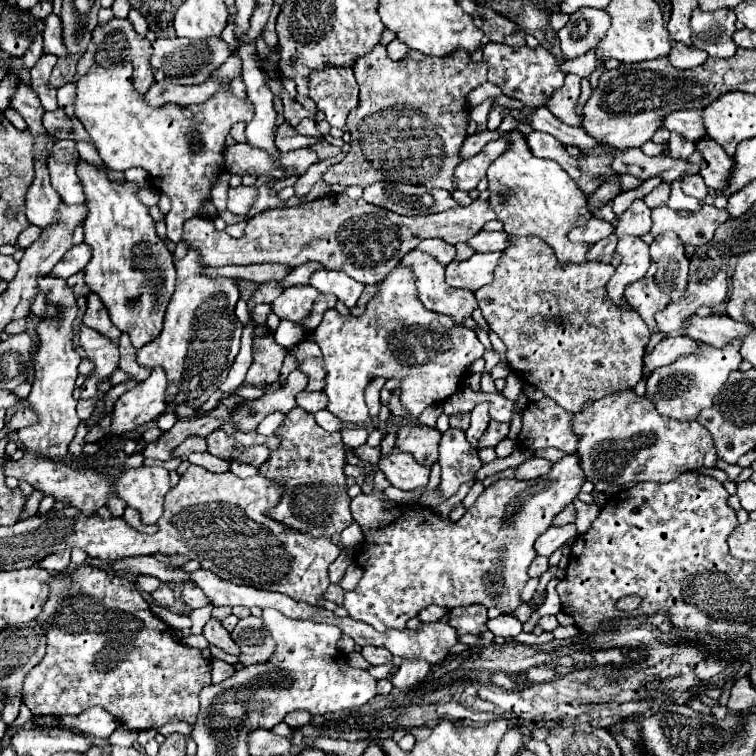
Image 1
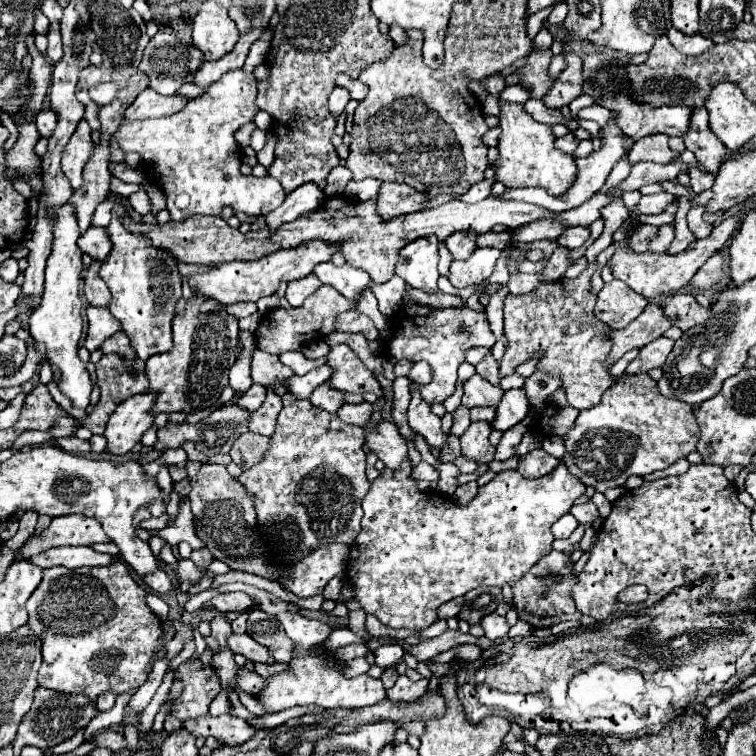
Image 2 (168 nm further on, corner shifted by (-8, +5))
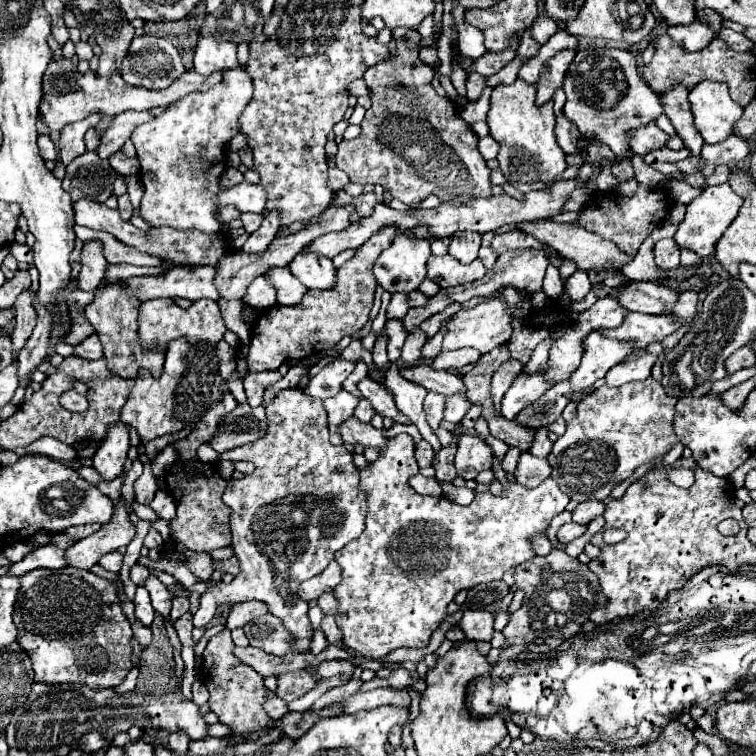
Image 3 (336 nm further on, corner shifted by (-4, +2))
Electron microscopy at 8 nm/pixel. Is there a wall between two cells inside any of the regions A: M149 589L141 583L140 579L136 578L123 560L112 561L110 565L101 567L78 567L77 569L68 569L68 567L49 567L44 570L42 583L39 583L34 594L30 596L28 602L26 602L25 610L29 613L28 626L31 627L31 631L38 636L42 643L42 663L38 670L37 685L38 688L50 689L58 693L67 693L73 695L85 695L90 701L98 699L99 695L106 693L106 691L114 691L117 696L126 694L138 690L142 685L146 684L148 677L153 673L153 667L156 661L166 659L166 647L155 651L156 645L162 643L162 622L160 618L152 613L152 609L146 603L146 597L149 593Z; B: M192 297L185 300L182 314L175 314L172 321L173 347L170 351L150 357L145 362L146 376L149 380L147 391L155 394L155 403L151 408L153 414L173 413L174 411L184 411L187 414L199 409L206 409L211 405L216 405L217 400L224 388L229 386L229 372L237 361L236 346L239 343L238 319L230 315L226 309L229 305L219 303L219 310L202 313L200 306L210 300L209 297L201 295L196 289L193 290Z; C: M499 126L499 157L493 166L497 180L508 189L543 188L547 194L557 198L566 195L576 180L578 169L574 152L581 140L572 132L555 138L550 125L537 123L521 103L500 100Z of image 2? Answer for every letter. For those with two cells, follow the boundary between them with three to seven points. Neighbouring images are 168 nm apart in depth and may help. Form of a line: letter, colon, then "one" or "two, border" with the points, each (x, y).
A: one
B: one
C: two, border (555, 138), (554, 145), (559, 150), (573, 156)

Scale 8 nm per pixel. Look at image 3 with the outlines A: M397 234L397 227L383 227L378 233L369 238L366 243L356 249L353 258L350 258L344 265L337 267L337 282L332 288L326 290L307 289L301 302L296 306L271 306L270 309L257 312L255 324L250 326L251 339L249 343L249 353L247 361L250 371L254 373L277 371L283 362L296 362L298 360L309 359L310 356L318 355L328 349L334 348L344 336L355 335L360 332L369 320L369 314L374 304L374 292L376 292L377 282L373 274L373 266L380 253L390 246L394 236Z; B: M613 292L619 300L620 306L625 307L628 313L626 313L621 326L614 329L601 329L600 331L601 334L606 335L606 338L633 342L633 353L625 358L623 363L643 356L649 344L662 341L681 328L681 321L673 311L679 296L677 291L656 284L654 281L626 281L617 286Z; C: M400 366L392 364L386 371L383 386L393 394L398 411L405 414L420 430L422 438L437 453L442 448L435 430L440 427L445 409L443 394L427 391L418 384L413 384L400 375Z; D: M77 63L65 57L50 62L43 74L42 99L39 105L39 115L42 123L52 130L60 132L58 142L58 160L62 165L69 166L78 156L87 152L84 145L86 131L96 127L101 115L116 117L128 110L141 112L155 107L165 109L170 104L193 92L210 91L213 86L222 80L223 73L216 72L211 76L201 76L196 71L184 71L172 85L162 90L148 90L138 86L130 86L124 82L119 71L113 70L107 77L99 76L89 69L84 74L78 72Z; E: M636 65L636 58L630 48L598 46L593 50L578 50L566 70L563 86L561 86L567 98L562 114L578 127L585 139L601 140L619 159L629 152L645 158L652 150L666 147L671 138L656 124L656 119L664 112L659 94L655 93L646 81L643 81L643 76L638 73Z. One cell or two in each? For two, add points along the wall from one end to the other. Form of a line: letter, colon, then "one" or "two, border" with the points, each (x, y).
A: one
B: two, border (628, 312), (639, 311), (650, 314), (673, 312)
C: two, border (427, 391), (422, 401), (422, 409), (425, 413), (427, 424), (434, 431)
D: two, border (100, 115), (97, 112), (88, 114), (82, 119), (67, 123), (59, 131)
E: two, border (655, 121), (652, 120), (639, 125), (626, 134), (630, 151)

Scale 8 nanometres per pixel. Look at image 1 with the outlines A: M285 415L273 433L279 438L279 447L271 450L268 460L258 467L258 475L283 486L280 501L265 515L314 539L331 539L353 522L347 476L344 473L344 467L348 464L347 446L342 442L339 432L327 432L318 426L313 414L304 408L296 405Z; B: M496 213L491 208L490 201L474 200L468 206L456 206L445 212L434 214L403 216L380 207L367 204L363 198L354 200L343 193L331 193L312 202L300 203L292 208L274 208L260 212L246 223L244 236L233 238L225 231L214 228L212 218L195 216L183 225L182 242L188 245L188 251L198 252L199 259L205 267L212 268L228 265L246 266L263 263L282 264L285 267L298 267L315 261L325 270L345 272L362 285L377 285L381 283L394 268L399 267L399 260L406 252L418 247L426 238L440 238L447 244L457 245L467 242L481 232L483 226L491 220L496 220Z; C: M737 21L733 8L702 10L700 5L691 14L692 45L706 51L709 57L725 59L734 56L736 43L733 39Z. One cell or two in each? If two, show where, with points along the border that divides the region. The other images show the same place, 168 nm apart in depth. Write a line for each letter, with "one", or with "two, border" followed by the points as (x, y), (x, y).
A: one
B: one
C: one

